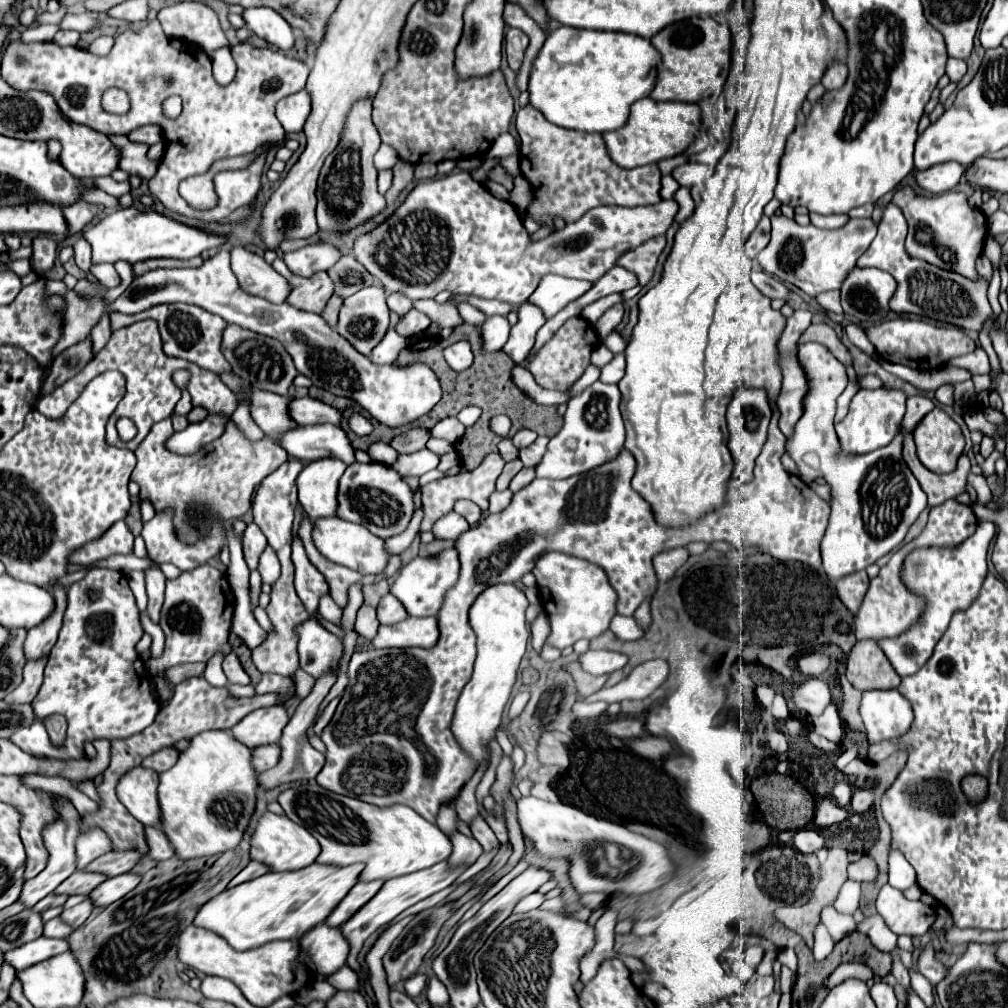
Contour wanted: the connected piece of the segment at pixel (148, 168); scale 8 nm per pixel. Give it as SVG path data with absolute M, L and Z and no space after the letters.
M110 135L110 141L114 143L114 147L120 151L120 159L118 159L118 169L126 171L130 177L138 175L140 179L150 179L156 173L158 161L150 161L146 157L148 145L132 145L126 137L122 135Z

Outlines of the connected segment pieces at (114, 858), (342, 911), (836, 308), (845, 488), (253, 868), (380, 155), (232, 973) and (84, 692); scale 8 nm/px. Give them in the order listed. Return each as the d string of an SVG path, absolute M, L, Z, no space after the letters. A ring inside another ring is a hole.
M108 851L104 855L100 855L100 859L94 859L86 869L82 871L92 871L92 873L104 873L106 877L116 877L116 875L122 875L122 873L128 873L140 859L142 855L138 851Z
M382 879L376 881L358 881L350 893L342 899L340 905L336 905L336 911L332 915L328 915L328 919L324 923L328 923L330 927L340 927L344 921L348 921L362 905L366 905L382 887Z
M824 291L824 293L816 295L814 299L820 305L820 309L842 313L842 307L840 307L840 291Z
M804 343L798 349L798 359L808 375L810 393L804 401L804 415L796 425L794 435L786 443L786 451L792 455L804 481L822 477L830 485L830 521L822 539L822 563L828 579L838 581L850 573L862 571L876 563L888 551L900 547L908 527L916 521L926 507L926 495L904 463L902 441L906 433L912 433L920 419L934 409L928 397L908 397L906 415L900 423L898 435L890 445L866 455L844 455L832 419L836 411L836 399L848 385L844 365L820 343Z
M250 861L250 863L248 863L232 881L230 881L228 887L236 887L236 885L240 885L240 883L244 883L244 881L250 881L250 879L256 879L256 877L268 873L268 871L270 871L268 865L258 863L258 861Z
M380 145L380 149L374 155L374 165L376 169L392 169L398 161L396 151L390 145Z
M194 925L186 927L178 939L180 963L204 975L216 975L232 981L242 991L242 995L256 1007L270 1007L282 995L294 995L302 987L306 987L306 983L310 981L310 973L302 963L298 963L298 953L300 953L298 941L266 943L264 947L236 951L220 935Z
M92 569L82 581L76 581L68 589L68 607L64 613L64 625L60 629L58 643L54 645L46 673L44 673L44 685L36 699L32 701L36 721L30 727L18 729L10 739L24 749L26 753L38 755L38 757L52 757L52 759L82 759L84 757L84 741L94 739L124 739L130 735L136 735L144 731L148 725L154 723L158 709L158 701L150 691L150 673L144 665L144 661L136 653L136 643L142 637L142 625L140 625L140 611L136 607L136 599L126 583L126 579L112 569ZM60 713L68 721L68 735L64 745L54 745L42 725L42 719L48 715Z

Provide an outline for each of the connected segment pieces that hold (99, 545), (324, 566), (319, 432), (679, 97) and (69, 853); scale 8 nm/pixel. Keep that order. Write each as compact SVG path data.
M116 521L100 539L92 539L90 545L82 547L80 551L72 553L72 559L68 563L72 565L88 565L92 561L116 555L116 553L130 553L132 551L132 533L126 529L124 521Z
M308 519L302 521L302 525L300 525L300 529L298 529L298 537L300 537L300 541L302 541L304 549L306 549L306 555L308 555L310 563L326 577L332 599L334 599L340 607L344 607L344 605L346 605L346 599L348 599L348 587L350 587L352 583L356 583L356 577L358 577L356 571L352 571L352 569L348 569L348 567L340 567L340 565L324 559L324 557L316 551L316 547L312 545L310 521L308 521Z
M296 425L282 433L278 445L296 459L316 461L322 457L338 457L344 463L354 463L354 447L338 425Z
M692 17L682 19L660 29L650 43L660 53L658 81L652 89L652 99L656 101L684 101L698 103L700 99L720 95L722 87L730 75L732 57L732 33L728 25L716 23L712 17Z
M62 797L62 801L56 803L58 805L58 811L60 811L60 819L56 823L52 823L50 827L44 829L44 843L46 843L46 849L50 853L50 861L46 865L46 869L36 875L34 879L28 879L24 883L24 889L22 889L22 895L20 895L20 903L24 903L26 907L32 907L36 905L40 899L44 899L46 895L54 893L54 889L64 881L68 879L74 871L76 871L76 835L78 835L78 811L74 809L74 805L70 801L66 801Z

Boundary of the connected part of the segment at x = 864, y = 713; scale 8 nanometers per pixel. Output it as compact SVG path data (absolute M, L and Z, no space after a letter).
M866 691L860 699L860 717L868 731L868 741L896 739L912 725L912 707L896 691Z

